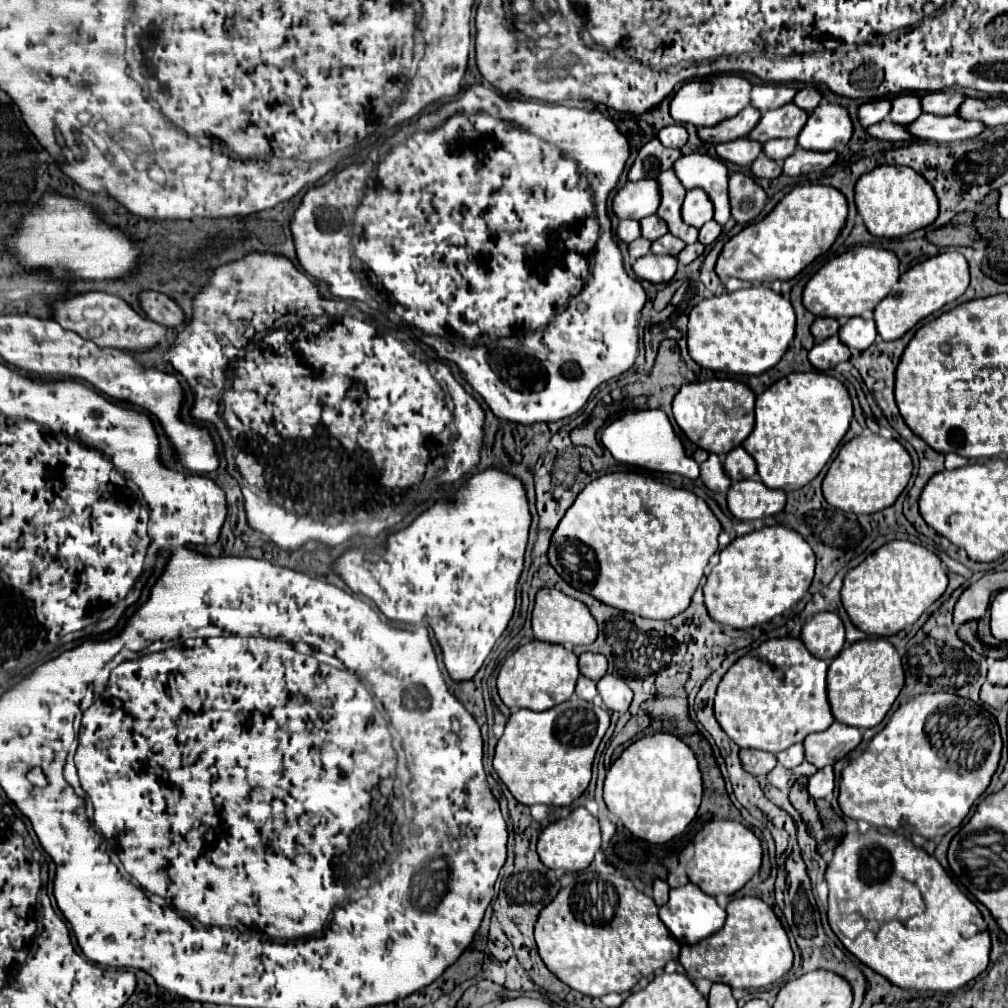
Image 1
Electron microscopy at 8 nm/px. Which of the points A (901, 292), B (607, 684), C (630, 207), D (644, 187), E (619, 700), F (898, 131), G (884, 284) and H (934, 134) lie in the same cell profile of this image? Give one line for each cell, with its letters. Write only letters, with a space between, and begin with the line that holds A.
A
B E
C D
F
G
H

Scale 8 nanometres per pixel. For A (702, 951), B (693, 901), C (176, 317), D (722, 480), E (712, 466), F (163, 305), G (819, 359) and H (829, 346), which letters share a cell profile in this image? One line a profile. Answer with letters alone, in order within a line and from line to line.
A
B
C F
D E
G H

